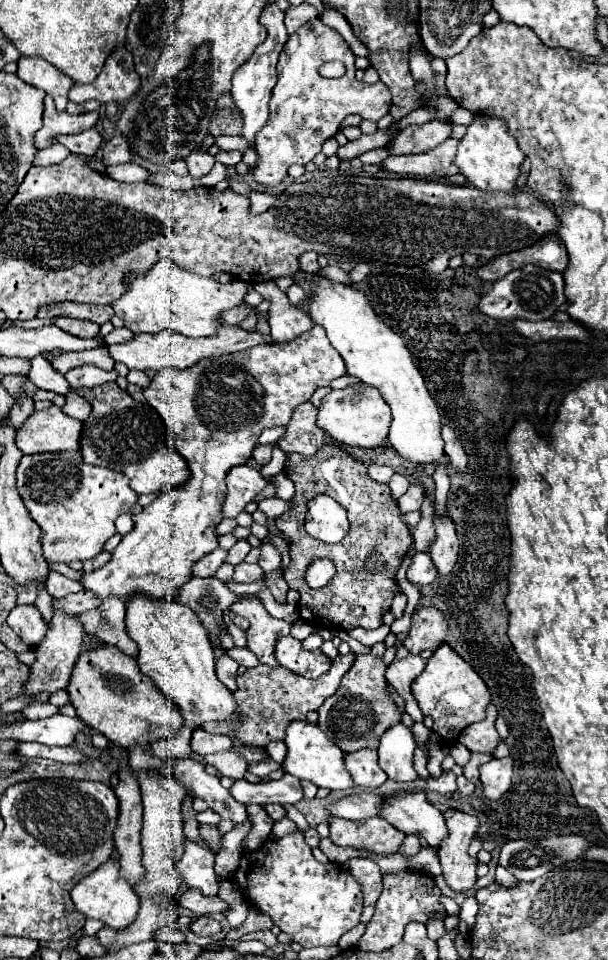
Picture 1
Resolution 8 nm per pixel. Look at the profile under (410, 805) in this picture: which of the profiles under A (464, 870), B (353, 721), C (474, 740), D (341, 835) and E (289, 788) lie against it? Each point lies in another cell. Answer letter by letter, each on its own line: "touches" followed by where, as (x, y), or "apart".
A: touches (447, 829)
B: apart
C: apart
D: touches (393, 825)
E: apart

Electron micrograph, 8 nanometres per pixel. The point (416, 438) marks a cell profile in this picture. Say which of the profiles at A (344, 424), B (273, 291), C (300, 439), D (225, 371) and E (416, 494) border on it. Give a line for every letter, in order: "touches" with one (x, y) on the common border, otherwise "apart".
A: touches (383, 399)
B: touches (309, 316)
C: apart
D: touches (332, 345)
E: apart

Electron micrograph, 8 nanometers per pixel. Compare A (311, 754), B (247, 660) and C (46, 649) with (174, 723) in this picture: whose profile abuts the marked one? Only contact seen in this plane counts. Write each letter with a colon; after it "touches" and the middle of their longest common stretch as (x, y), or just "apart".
A: apart
B: apart
C: touches (73, 670)

